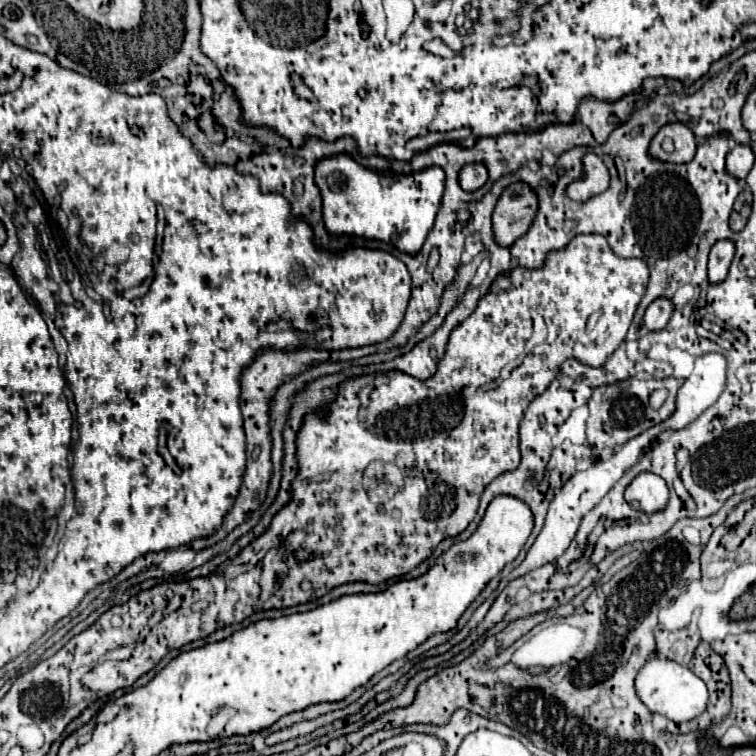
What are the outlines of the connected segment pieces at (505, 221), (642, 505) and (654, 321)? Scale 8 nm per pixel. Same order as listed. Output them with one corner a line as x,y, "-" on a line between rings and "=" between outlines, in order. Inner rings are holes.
516,181
508,185
500,195
492,215
498,245
510,247
518,237
522,237
532,225
532,219
536,219
536,211
538,197
528,183
=
640,473
626,487
626,501
632,509
654,513
664,509
668,503
668,487
666,481
654,473
=
656,299
656,301
652,301
650,307
646,309
644,325
646,325
650,331
664,329
666,323
670,321
672,311
674,311
674,307
672,307
672,301
670,301
670,299

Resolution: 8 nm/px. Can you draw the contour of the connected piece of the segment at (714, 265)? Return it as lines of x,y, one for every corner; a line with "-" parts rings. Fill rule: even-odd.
722,239
722,241
714,243
714,247
710,251
710,261
708,261
710,283
720,283
726,279
734,253
736,253
736,245
730,239

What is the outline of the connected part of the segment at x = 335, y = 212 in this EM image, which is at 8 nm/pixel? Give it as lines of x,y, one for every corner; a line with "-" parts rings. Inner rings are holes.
346,153
320,159
314,167
314,181
322,195
324,225
330,233
354,233
366,239
380,239
410,255
422,249
444,191
444,171
440,167
428,167
408,175
390,175
388,181
382,181
380,173
356,163

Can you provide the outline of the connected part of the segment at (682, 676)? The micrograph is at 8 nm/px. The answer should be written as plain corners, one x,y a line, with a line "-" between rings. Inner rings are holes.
658,657
650,659
638,671
636,693
652,713
666,715
672,721
690,721
698,717
708,703
708,689
698,675
694,675
688,667
682,667
670,659
658,659

